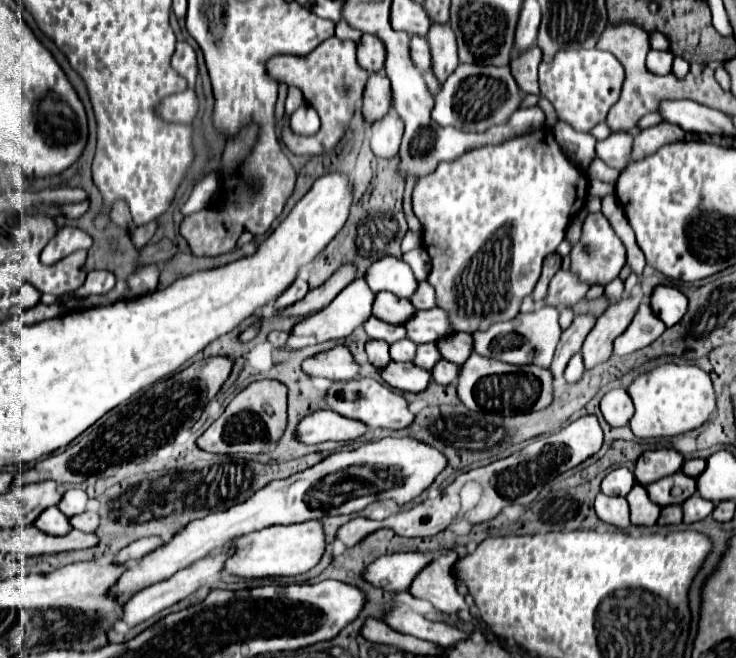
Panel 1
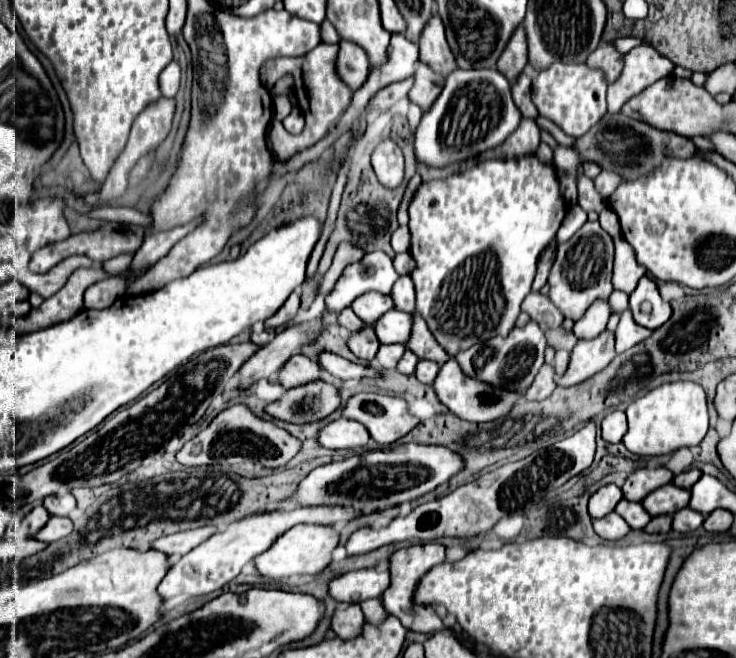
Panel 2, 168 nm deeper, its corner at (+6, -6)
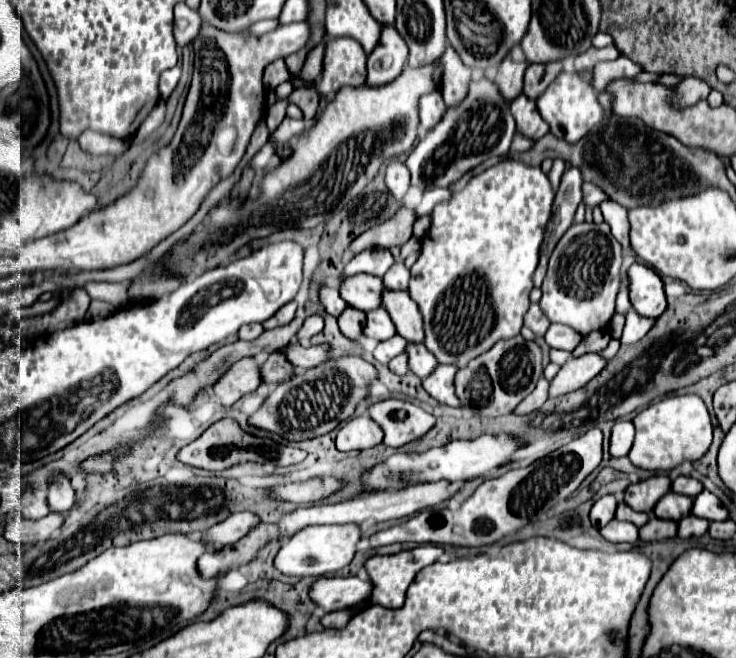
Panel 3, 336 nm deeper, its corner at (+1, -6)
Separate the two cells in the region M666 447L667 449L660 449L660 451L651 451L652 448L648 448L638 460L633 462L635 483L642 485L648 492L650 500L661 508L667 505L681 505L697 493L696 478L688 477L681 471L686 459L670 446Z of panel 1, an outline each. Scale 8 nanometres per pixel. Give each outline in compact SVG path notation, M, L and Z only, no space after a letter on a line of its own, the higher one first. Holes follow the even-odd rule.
M670 446L666 447L667 449L660 451L651 451L652 448L648 448L633 462L635 483L646 488L653 481L680 472L686 459Z
M674 473L658 481L653 481L645 488L650 500L661 508L667 505L681 505L686 499L697 493L696 478L682 473Z

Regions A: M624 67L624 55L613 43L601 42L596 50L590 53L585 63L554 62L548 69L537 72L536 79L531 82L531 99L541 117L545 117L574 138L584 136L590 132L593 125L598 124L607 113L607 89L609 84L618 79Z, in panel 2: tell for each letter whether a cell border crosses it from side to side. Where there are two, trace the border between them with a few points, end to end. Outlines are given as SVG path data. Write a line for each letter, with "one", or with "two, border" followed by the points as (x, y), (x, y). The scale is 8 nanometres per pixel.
A: two, border (584, 64), (598, 67), (605, 74), (608, 84)

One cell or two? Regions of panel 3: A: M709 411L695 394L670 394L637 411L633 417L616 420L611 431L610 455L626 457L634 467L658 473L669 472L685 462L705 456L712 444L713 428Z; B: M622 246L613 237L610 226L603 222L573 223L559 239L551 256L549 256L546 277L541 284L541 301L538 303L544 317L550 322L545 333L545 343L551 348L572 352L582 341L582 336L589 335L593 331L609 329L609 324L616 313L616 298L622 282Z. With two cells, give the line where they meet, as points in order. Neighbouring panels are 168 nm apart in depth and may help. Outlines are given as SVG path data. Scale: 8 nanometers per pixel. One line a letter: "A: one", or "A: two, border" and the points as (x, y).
A: two, border (631, 417), (634, 435), (628, 455)
B: two, border (550, 324), (553, 322), (566, 324), (582, 335)

